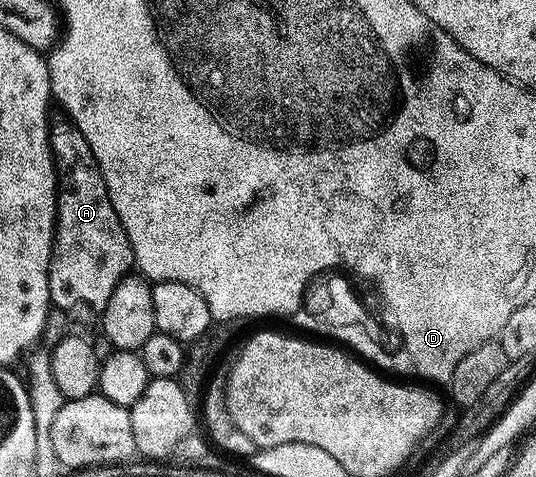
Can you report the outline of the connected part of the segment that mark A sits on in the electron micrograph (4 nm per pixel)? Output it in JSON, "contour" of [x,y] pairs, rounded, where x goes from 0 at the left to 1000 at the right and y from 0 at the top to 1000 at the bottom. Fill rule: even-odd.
{"contour":[[[131,256],[99,258],[90,287],[104,333],[108,417],[104,423],[104,503],[90,560],[93,637],[114,646],[134,671],[192,665],[198,633],[224,589],[248,568],[246,509],[205,423],[190,356],[153,281]]]}

